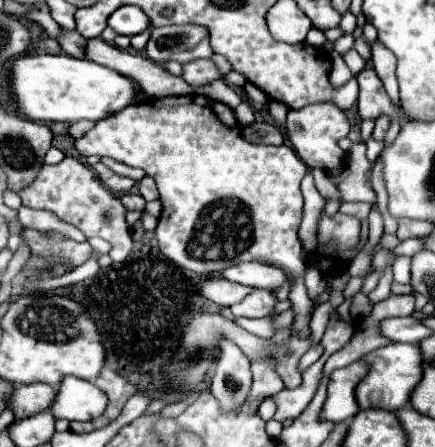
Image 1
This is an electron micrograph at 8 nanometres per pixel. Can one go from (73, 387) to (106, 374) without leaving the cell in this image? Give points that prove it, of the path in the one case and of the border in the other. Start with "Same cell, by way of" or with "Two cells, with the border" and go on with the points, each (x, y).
Two cells, with the border (70, 422), (90, 421), (100, 417), (105, 412), (108, 405), (107, 394), (101, 391), (93, 382)

